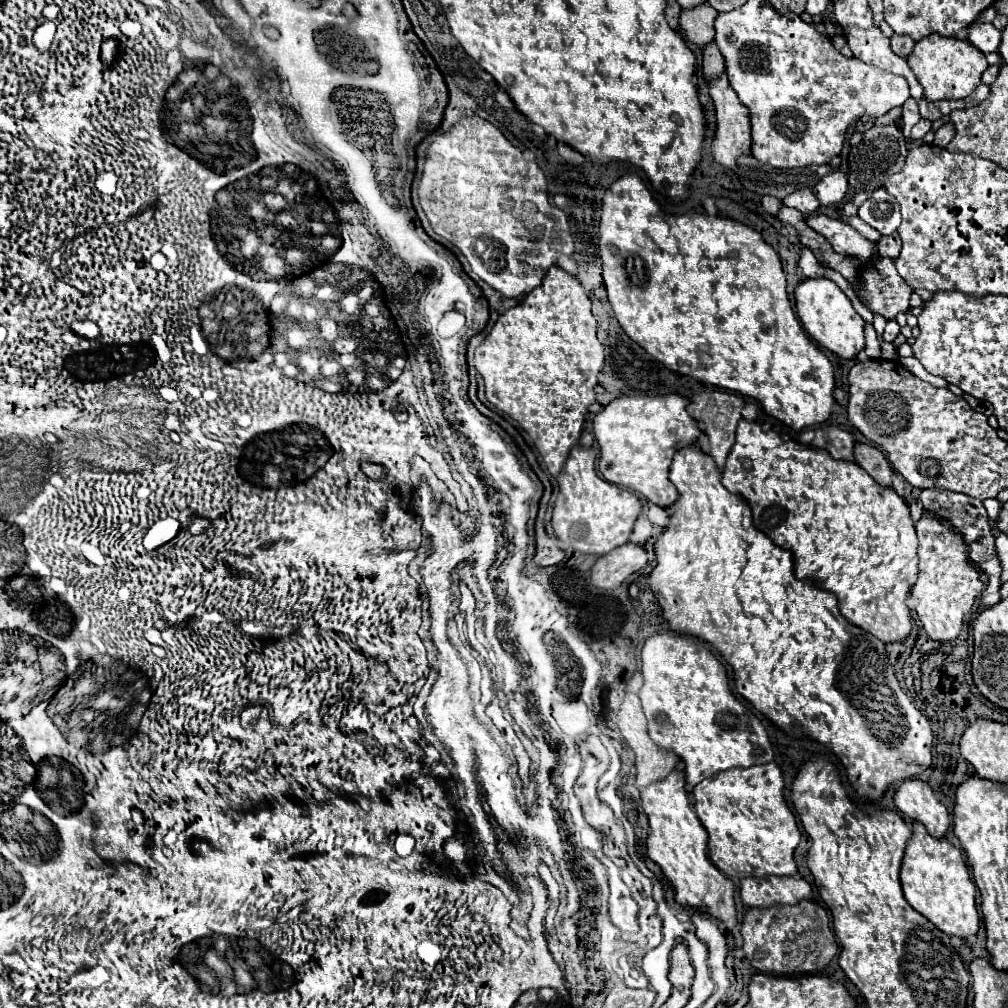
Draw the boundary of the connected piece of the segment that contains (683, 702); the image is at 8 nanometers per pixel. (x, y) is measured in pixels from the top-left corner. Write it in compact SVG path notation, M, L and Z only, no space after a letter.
M654 634L646 640L640 658L644 676L640 700L648 718L648 734L684 762L690 786L734 766L772 762L774 752L762 722L730 692L726 668L702 640Z

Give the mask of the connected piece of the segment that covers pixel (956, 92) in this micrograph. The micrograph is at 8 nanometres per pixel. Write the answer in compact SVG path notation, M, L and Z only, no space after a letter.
M938 34L926 36L924 40L916 42L912 54L908 56L908 64L916 74L918 82L924 88L924 98L928 102L938 100L960 100L974 92L974 88L982 82L982 72L988 68L984 54L972 48L966 40L942 38Z

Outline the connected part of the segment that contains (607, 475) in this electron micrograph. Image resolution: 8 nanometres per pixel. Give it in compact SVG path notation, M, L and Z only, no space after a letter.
M678 394L666 396L620 396L594 418L594 436L600 444L598 470L604 480L638 492L656 506L668 508L678 500L676 486L668 480L670 462L680 448L698 442L700 428L686 412L688 400Z

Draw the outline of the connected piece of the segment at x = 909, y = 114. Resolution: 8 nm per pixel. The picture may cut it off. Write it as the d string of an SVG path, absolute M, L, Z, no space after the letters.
M910 98L904 106L902 106L902 132L906 139L910 139L911 129L918 120L920 120L920 112L918 112L918 104L914 98Z

